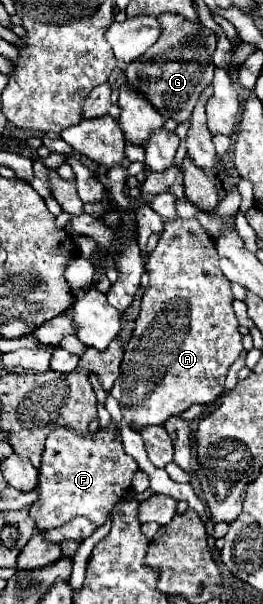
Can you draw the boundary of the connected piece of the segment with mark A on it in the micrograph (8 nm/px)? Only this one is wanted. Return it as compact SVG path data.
M173 220L173 222L165 222L165 230L159 238L159 244L157 248L153 250L153 254L149 256L149 264L147 264L147 272L149 272L149 284L147 284L147 290L145 290L145 296L141 300L141 312L139 312L139 318L137 318L137 326L133 330L133 336L131 340L127 342L125 346L125 354L123 354L123 360L121 360L121 376L119 380L113 384L111 388L111 396L115 396L119 400L119 406L123 410L123 418L127 422L133 424L133 430L137 432L141 426L149 426L149 424L163 424L167 422L167 418L175 416L175 414L181 414L185 412L189 406L193 404L213 404L221 394L223 394L223 384L225 384L225 376L227 376L227 370L229 370L229 364L233 364L233 360L239 356L239 352L243 350L243 344L241 344L241 334L237 332L237 318L233 314L233 292L231 292L231 282L223 276L221 268L219 268L219 254L215 252L215 244L213 240L205 234L205 230L199 226L197 220Z

